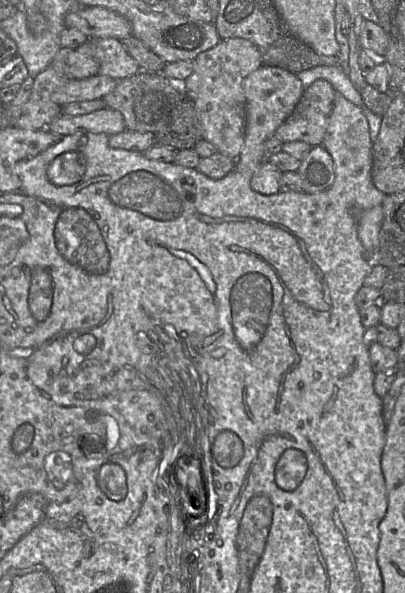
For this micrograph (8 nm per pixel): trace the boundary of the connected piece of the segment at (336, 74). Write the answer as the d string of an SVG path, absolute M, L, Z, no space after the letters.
M317 66L309 70L299 72L296 75L301 81L304 90L316 80L326 80L336 91L340 92L355 106L360 108L364 106L360 92L354 88L350 79L340 66Z

